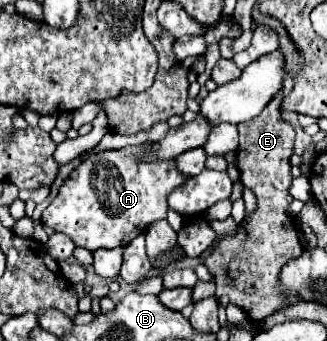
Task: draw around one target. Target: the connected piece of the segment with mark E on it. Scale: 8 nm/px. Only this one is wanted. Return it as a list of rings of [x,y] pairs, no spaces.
[[[282,89],[270,99],[264,111],[238,125],[240,147],[236,151],[236,165],[240,171],[240,181],[246,189],[250,189],[258,199],[258,209],[250,215],[248,221],[240,223],[238,233],[222,239],[218,247],[210,253],[204,265],[212,271],[216,279],[216,295],[228,295],[232,303],[242,307],[252,321],[262,321],[274,311],[284,309],[282,301],[278,301],[278,269],[290,257],[298,257],[304,251],[298,231],[294,229],[294,217],[286,215],[286,207],[292,203],[288,187],[292,183],[288,157],[292,155],[294,129],[282,119],[280,103]]]

